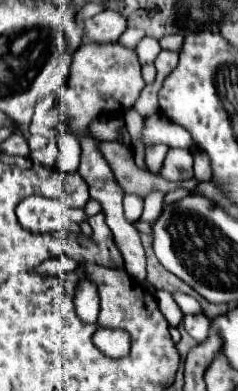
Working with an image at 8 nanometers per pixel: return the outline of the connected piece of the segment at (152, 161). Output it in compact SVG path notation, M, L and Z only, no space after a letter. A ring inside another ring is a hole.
M152 146L146 150L146 166L150 172L158 172L160 170L160 162L164 160L164 154L168 152L168 146Z

